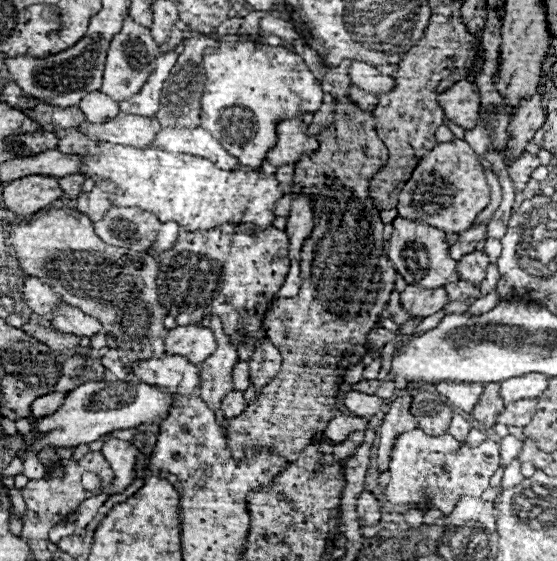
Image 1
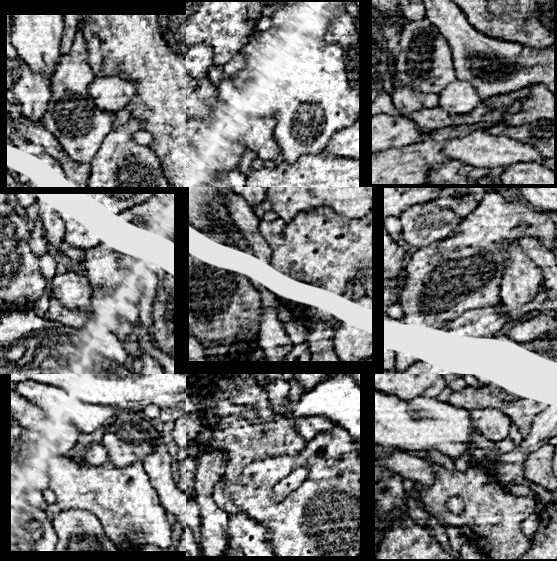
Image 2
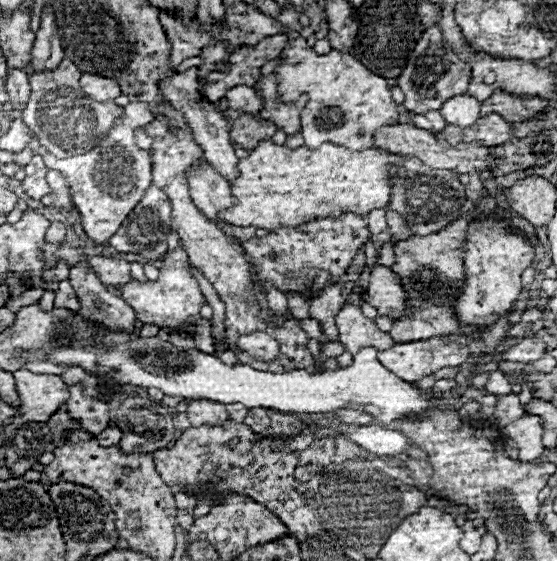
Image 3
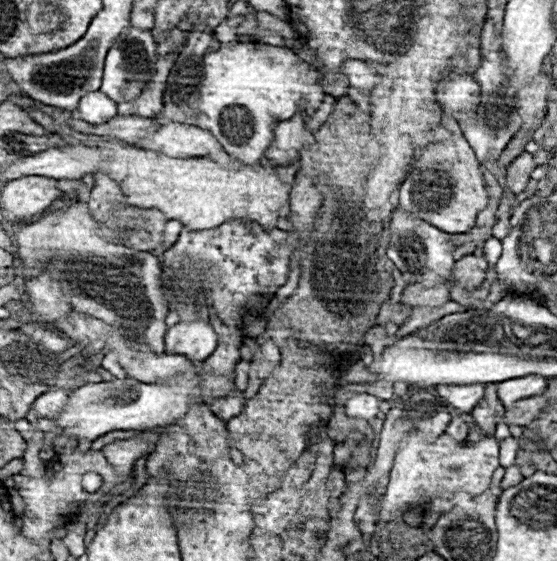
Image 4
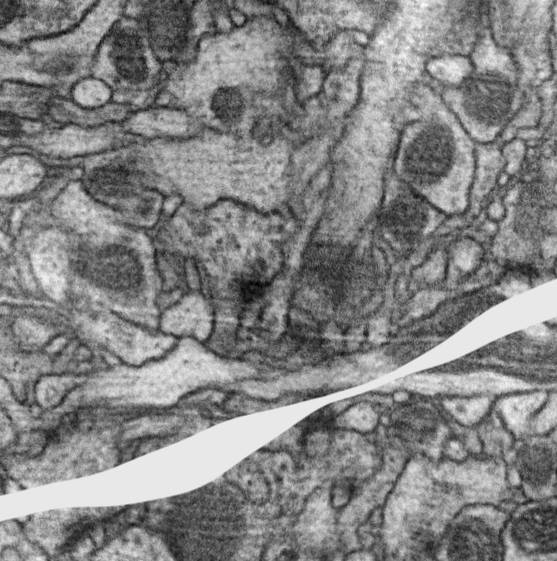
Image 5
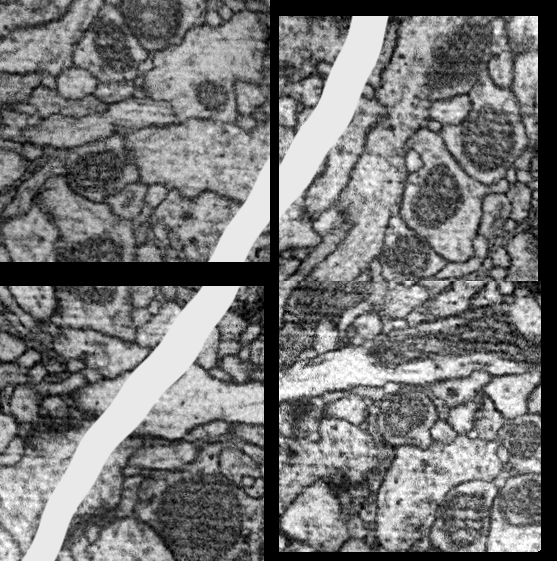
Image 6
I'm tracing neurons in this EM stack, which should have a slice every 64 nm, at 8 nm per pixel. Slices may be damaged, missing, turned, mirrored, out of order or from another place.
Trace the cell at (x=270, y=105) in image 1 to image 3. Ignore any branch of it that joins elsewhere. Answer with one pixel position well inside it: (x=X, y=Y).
(x=346, y=104)

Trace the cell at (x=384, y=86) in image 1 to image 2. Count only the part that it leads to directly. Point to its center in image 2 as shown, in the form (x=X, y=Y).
(x=196, y=62)

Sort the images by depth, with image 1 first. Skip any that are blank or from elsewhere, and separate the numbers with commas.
1, 4, 2, 5, 6, 3

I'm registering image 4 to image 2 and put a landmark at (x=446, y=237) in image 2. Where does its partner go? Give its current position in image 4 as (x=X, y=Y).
(x=124, y=244)

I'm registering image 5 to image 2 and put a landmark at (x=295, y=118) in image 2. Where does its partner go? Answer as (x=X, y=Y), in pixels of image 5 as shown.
(x=242, y=101)

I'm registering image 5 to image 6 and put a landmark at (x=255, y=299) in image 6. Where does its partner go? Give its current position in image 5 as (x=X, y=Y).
(x=254, y=273)

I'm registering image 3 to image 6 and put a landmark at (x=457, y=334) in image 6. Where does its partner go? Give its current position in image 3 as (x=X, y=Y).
(x=96, y=336)

